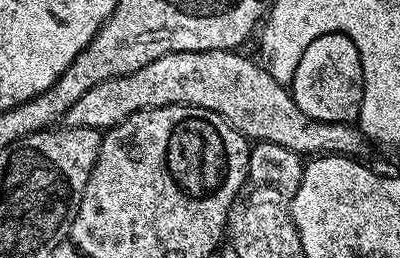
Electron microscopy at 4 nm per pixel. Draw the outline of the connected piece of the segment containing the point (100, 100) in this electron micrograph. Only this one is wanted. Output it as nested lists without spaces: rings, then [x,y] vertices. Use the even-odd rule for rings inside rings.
[[[177,51],[164,57],[156,57],[144,69],[136,69],[136,73],[128,73],[124,77],[112,77],[108,81],[100,81],[100,85],[92,85],[72,109],[64,116],[67,127],[97,127],[109,129],[132,117],[138,111],[147,111],[168,105],[188,105],[203,107],[220,117],[224,117],[241,135],[251,141],[261,141],[272,145],[284,145],[284,149],[292,149],[303,157],[319,155],[348,155],[361,156],[361,151],[368,146],[368,140],[362,134],[362,128],[351,123],[329,123],[328,121],[313,120],[303,110],[298,109],[291,92],[283,84],[275,81],[268,74],[261,62],[245,59],[232,51]]]

